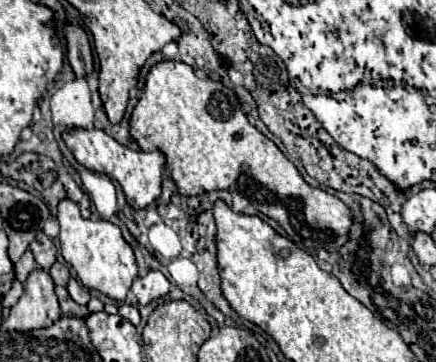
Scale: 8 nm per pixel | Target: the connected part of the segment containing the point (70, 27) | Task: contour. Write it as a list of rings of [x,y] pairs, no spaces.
[[[66,23],[64,25],[64,37],[68,41],[68,61],[74,69],[76,75],[88,75],[94,67],[92,63],[92,51],[90,51],[90,43],[88,43],[88,37],[84,33],[82,27],[74,25],[74,23]]]

